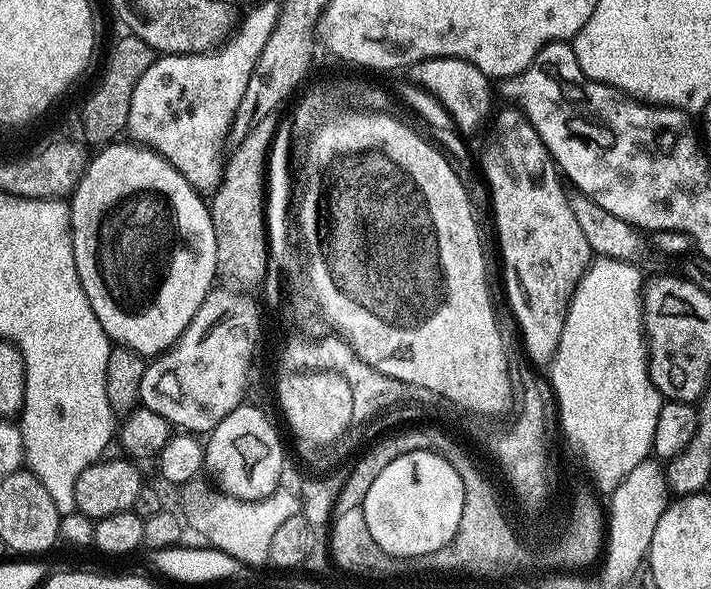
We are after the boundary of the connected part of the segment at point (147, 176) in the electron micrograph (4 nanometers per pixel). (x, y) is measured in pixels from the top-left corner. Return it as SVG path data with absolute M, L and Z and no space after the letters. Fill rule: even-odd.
M135 142L128 144L109 143L101 147L96 157L87 161L84 175L77 181L70 193L70 211L72 214L72 245L74 246L74 265L77 266L78 278L82 282L82 290L86 290L86 298L90 302L90 310L94 310L94 318L102 322L102 330L108 339L117 345L129 348L145 358L155 358L161 352L167 352L176 340L190 326L194 314L198 314L199 307L204 300L209 299L212 282L218 278L215 236L211 226L211 214L205 197L192 187L190 181L168 160L163 160L150 148L145 148Z

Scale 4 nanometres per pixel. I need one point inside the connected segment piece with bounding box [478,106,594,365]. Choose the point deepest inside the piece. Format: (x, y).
(545, 254)

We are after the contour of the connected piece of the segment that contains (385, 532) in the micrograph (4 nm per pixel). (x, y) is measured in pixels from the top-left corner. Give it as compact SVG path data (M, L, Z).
M414 450L410 454L402 454L385 466L382 474L374 478L370 490L366 490L364 499L364 516L366 526L370 526L370 535L374 542L388 555L418 556L442 550L452 542L456 525L462 522L462 506L464 505L464 487L462 478L458 478L458 470L450 466L446 458L426 450Z

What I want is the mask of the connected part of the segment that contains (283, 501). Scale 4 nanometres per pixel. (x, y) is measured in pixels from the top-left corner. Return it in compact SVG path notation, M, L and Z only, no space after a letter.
M193 483L184 496L183 515L186 517L187 527L191 531L193 528L205 545L232 555L244 566L260 563L263 565L268 559L270 541L276 531L289 518L301 515L300 497L288 496L280 487L274 490L274 494L261 500L240 500L223 490L207 488L200 483Z

